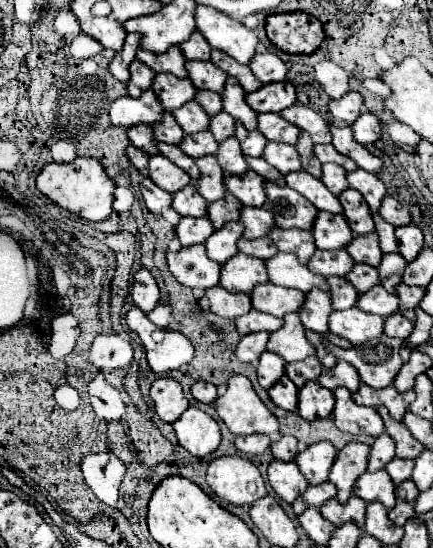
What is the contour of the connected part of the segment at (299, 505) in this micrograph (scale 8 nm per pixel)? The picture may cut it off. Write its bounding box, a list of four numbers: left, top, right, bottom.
[293,482,337,516]

